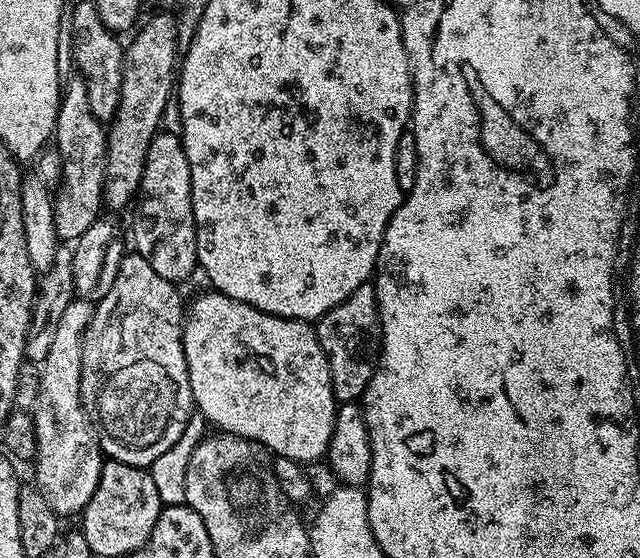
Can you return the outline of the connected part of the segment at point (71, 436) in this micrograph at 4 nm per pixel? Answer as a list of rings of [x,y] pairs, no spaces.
[[[77,297],[61,313],[61,321],[57,321],[57,333],[49,353],[45,353],[45,361],[39,367],[39,401],[35,417],[35,478],[33,483],[44,495],[45,501],[59,517],[64,515],[78,516],[89,505],[89,497],[97,490],[97,481],[101,477],[101,469],[105,462],[103,450],[95,440],[95,431],[91,427],[89,417],[83,408],[81,397],[81,353],[83,352],[83,338],[91,318],[95,312],[95,303],[90,298]]]

